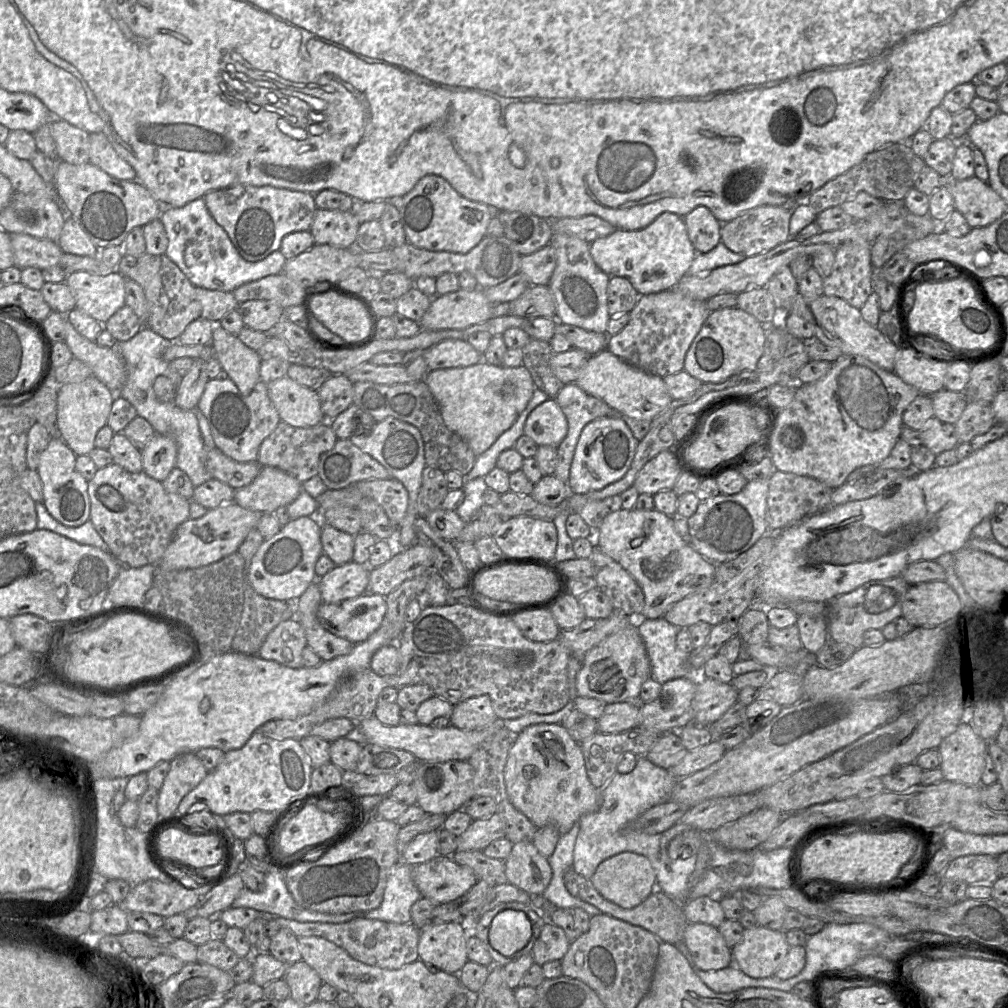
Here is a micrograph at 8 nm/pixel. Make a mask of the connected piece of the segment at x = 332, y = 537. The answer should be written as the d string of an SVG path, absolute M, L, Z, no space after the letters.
M322 523L321 543L326 554L336 565L353 561L354 536Z

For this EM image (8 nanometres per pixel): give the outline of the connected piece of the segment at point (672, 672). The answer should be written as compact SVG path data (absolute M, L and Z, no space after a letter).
M664 617L657 619L634 618L644 642L650 664L651 677L660 684L682 677L691 677L688 656L676 645L677 626Z

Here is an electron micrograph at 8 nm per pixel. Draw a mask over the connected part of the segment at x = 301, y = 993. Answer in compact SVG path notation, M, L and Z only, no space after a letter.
M303 960L288 965L283 979L289 986L290 997L302 1005L317 1000L323 983L318 973Z

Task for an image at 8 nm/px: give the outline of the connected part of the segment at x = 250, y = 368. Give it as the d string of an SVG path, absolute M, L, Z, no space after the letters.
M215 324L211 340L217 358L229 378L243 395L248 395L260 381L262 359L258 352L246 346L236 335Z

